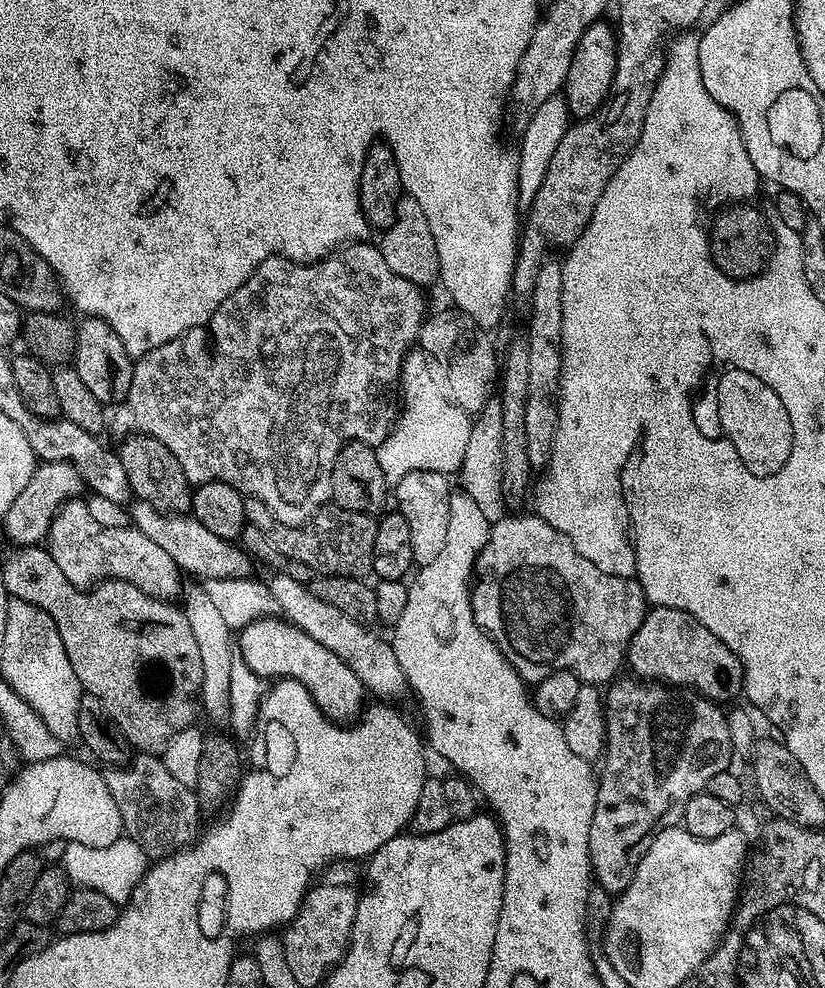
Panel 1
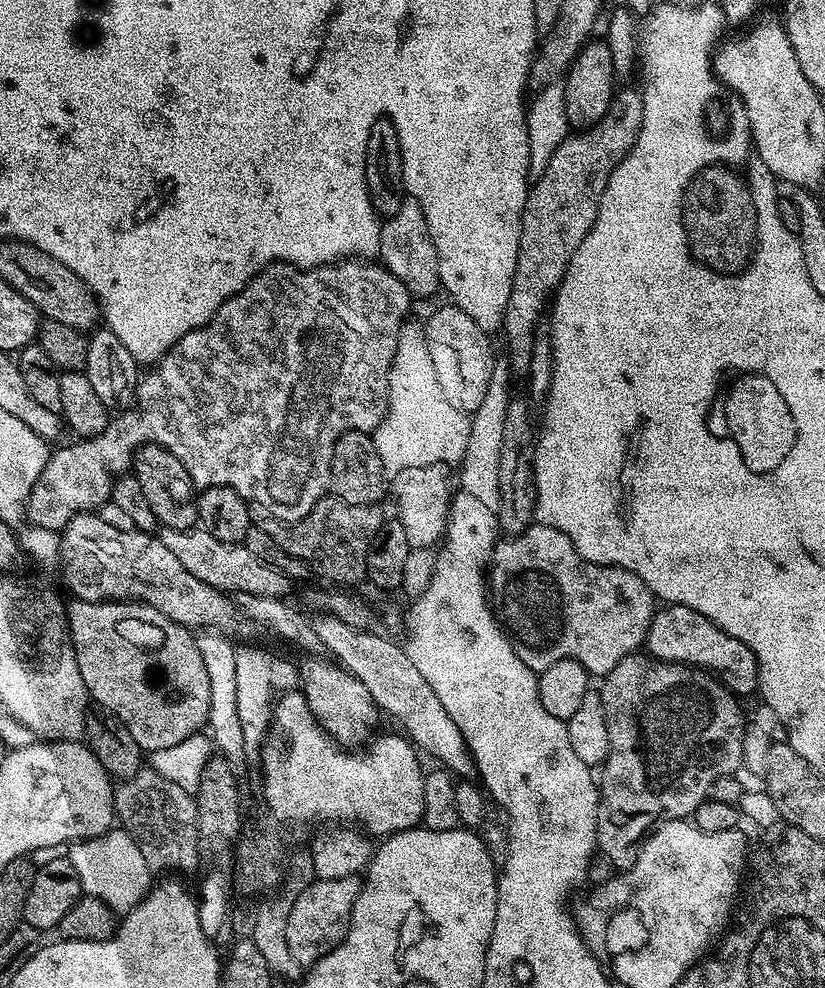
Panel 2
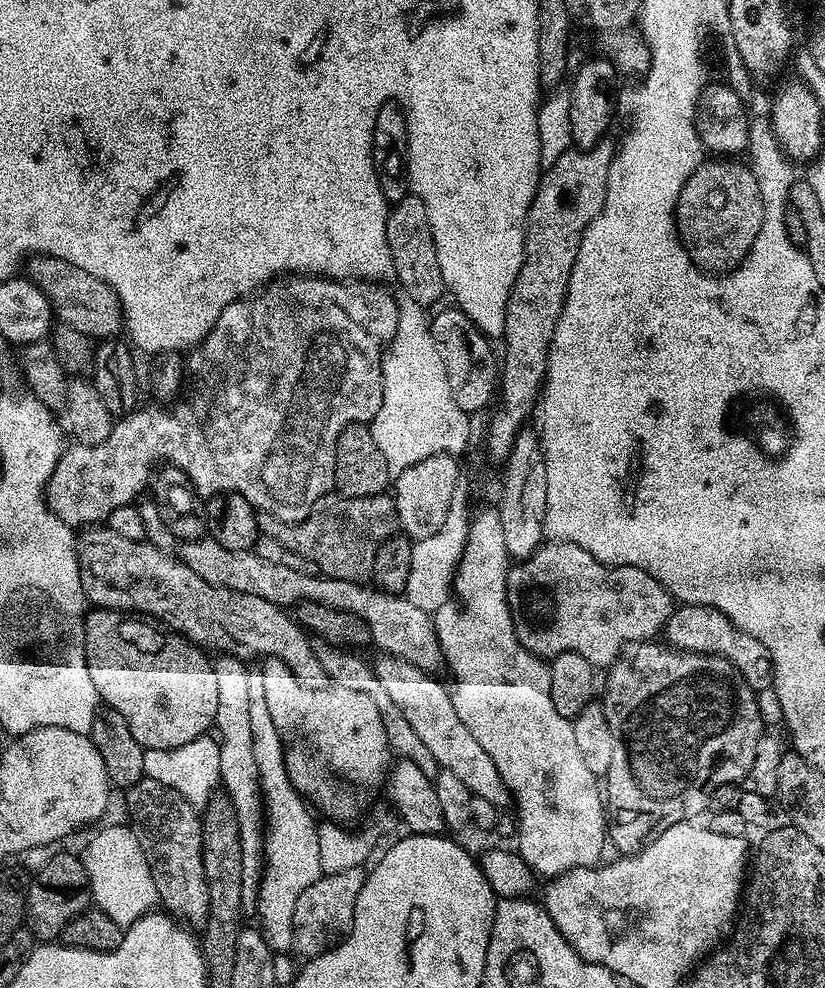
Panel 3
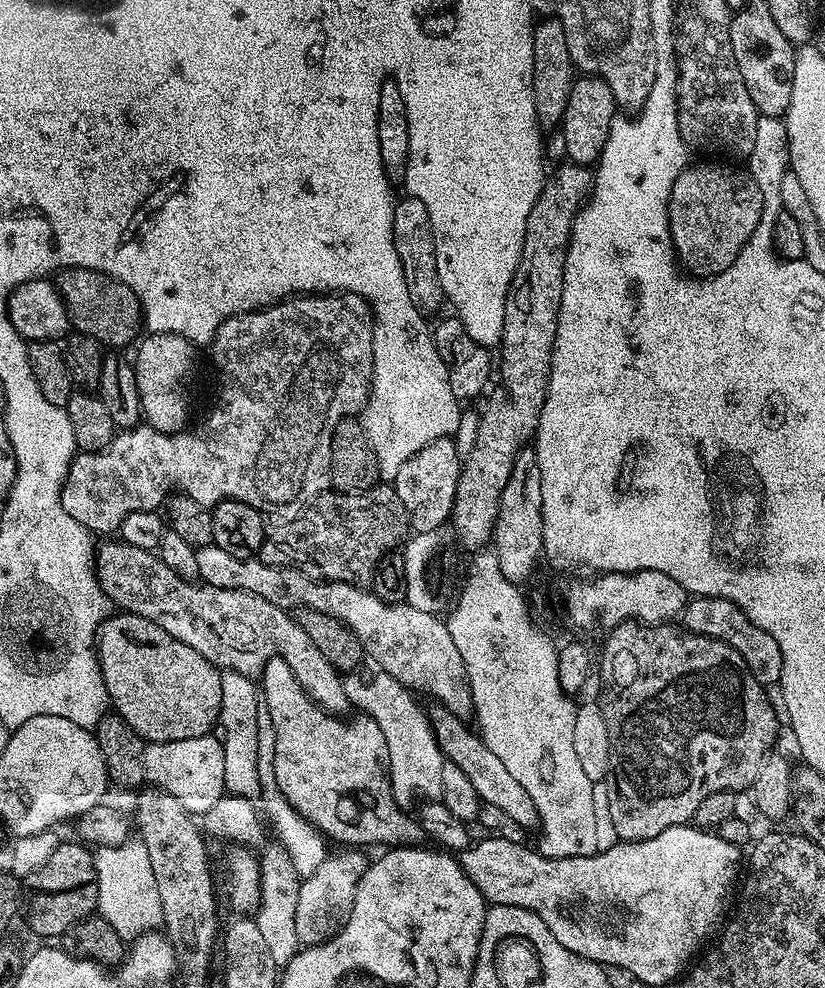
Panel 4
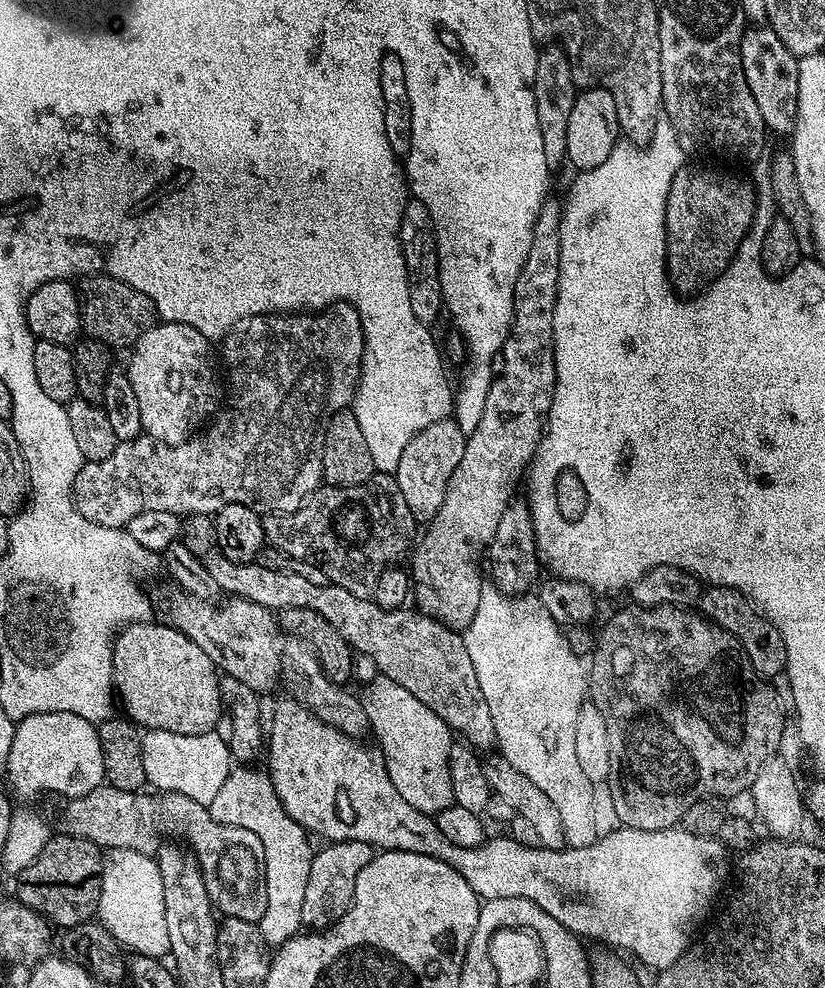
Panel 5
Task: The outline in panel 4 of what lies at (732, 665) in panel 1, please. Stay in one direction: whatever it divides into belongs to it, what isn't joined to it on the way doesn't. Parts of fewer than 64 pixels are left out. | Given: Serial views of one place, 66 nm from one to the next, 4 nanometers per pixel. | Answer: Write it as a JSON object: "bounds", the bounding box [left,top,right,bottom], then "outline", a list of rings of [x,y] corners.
{"bounds":[682,596,784,685],"outline":[[[697,596],[689,599],[682,613],[682,624],[687,631],[721,640],[734,650],[738,650],[738,654],[742,654],[742,658],[746,662],[748,671],[759,684],[779,685],[780,671],[784,663],[782,662],[782,650],[778,650],[778,642],[774,642],[774,638],[770,638],[770,634],[766,634],[766,630],[754,626],[754,622],[746,618],[744,611],[734,602],[713,596]]]}

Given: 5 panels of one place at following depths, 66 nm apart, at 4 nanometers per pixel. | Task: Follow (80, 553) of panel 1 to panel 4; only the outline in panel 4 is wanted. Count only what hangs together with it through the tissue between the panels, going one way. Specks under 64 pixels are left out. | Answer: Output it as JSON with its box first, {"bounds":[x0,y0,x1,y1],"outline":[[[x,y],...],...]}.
{"bounds":[94,542,350,714],"outline":[[[123,542],[115,543],[104,544],[101,548],[99,545],[94,556],[94,567],[100,589],[107,594],[115,607],[116,604],[120,607],[117,609],[146,618],[154,622],[154,626],[162,626],[166,634],[178,638],[178,642],[186,642],[190,650],[198,650],[202,658],[206,658],[221,670],[256,678],[263,673],[264,667],[272,658],[280,656],[288,663],[294,678],[298,678],[302,690],[315,704],[333,714],[344,714],[347,713],[344,711],[349,711],[350,705],[341,673],[337,672],[330,662],[326,662],[326,654],[322,654],[322,650],[314,646],[306,630],[302,630],[302,626],[298,626],[285,609],[274,606],[274,602],[266,602],[266,598],[258,598],[258,594],[250,594],[246,590],[222,590],[203,582],[187,580],[174,570],[170,570],[170,566],[166,566],[166,562],[162,562],[155,551]]]}

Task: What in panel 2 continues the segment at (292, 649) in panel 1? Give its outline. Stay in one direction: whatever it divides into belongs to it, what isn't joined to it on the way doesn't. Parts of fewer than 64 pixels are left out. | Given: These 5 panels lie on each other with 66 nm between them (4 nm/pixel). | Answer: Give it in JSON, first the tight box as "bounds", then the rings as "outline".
{"bounds":[298,659,378,750],"outline":[[[325,659],[308,660],[298,668],[298,676],[304,679],[302,685],[304,697],[314,719],[326,729],[337,745],[348,750],[359,749],[367,745],[377,731],[375,730],[376,716],[378,717],[376,703],[374,698],[370,698],[370,690],[366,690],[366,686],[362,686],[362,682],[354,678],[354,674],[350,674],[347,669],[331,659]]]}

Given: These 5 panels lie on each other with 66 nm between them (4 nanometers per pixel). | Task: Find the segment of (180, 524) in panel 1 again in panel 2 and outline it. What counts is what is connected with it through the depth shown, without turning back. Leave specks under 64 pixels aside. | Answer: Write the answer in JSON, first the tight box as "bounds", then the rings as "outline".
{"bounds":[159,527,294,598],"outline":[[[203,527],[186,530],[164,528],[159,537],[166,550],[171,550],[178,557],[178,562],[182,562],[182,566],[186,566],[186,570],[190,570],[190,574],[198,578],[198,582],[206,582],[206,586],[217,588],[225,594],[236,592],[240,596],[284,598],[294,588],[294,581],[286,573],[262,562],[262,558],[254,558],[254,554],[250,554],[243,543],[218,542],[218,538],[204,531]]]}

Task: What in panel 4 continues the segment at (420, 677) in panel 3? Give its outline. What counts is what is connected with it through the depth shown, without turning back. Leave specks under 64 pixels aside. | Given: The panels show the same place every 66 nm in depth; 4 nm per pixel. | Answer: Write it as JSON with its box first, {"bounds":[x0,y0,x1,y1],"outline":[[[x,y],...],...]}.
{"bounds":[431,706,539,830],"outline":[[[436,706],[431,709],[431,728],[436,734],[437,745],[444,753],[447,763],[458,766],[466,778],[474,785],[474,790],[478,790],[481,801],[490,806],[499,806],[502,814],[527,830],[535,829],[539,825],[537,818],[537,807],[534,806],[533,799],[526,792],[524,786],[519,785],[512,777],[510,770],[502,766],[502,761],[494,755],[494,750],[490,750],[480,739],[479,735],[471,727],[467,728],[465,721],[459,716],[455,716],[450,710]]]}

